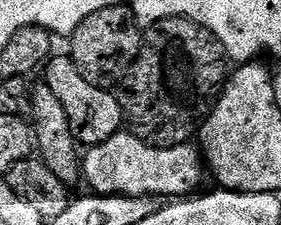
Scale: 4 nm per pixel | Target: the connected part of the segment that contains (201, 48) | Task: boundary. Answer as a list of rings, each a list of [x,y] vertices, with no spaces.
[[[181,16],[150,25],[143,47],[117,92],[126,127],[145,143],[160,148],[188,143],[210,116],[229,79],[227,64],[223,43],[203,25]]]

